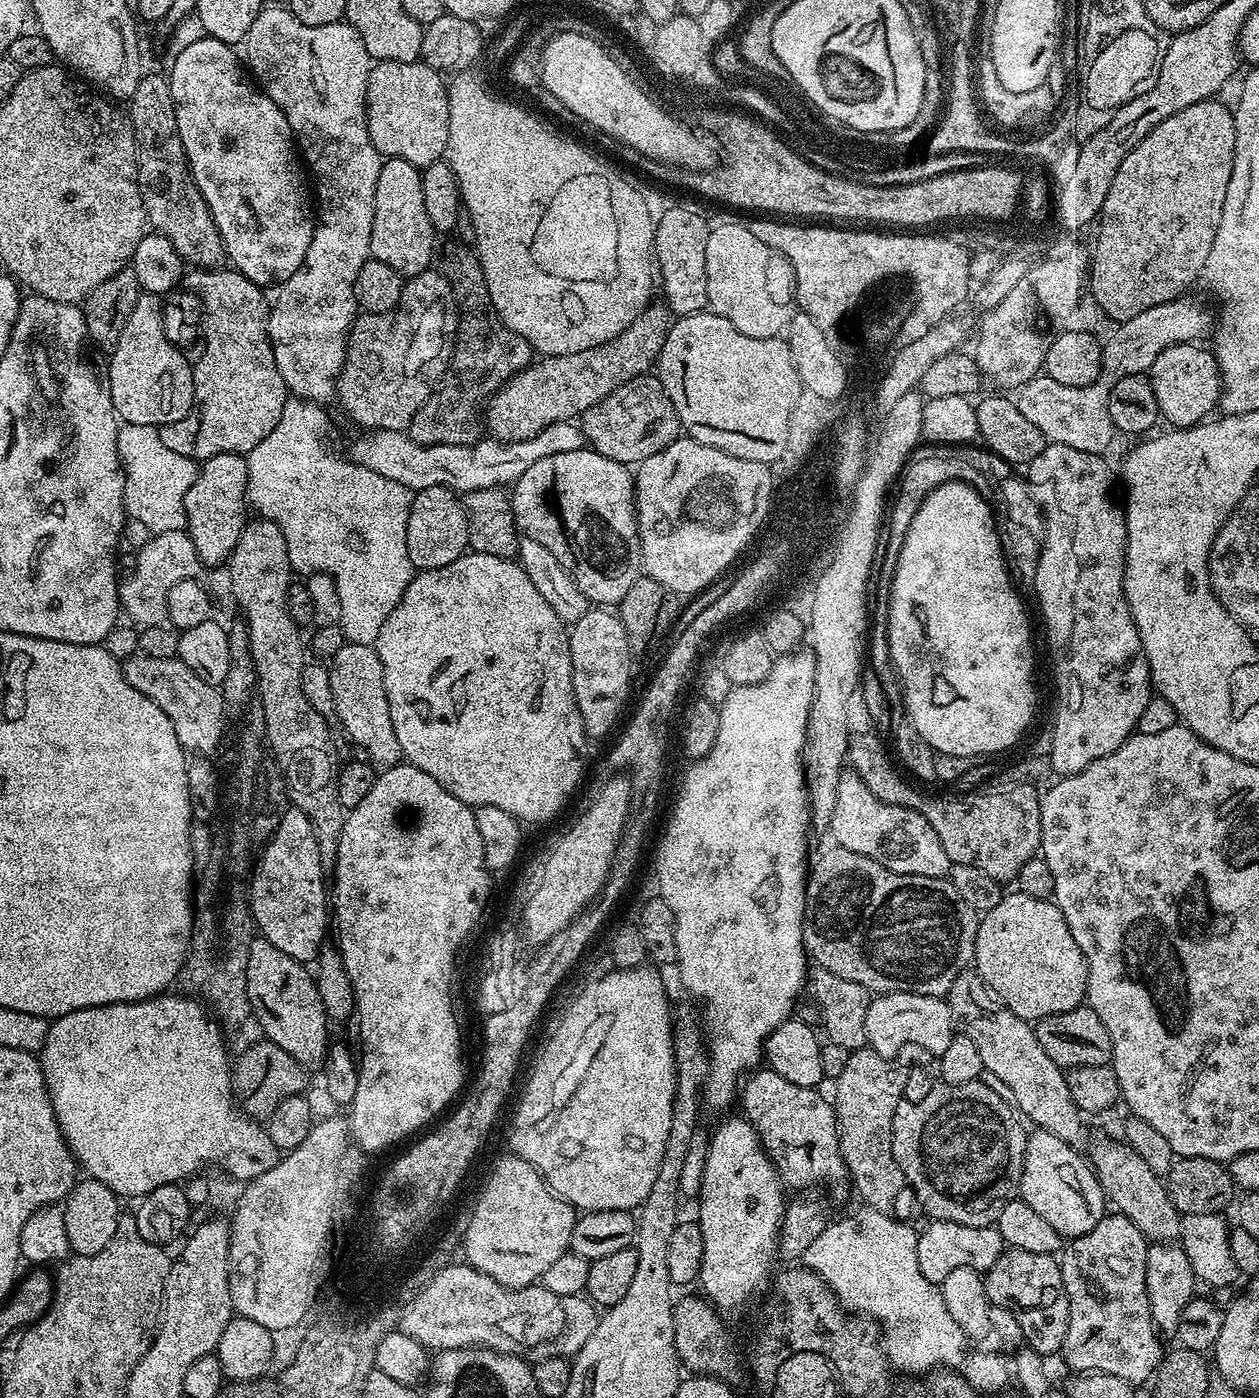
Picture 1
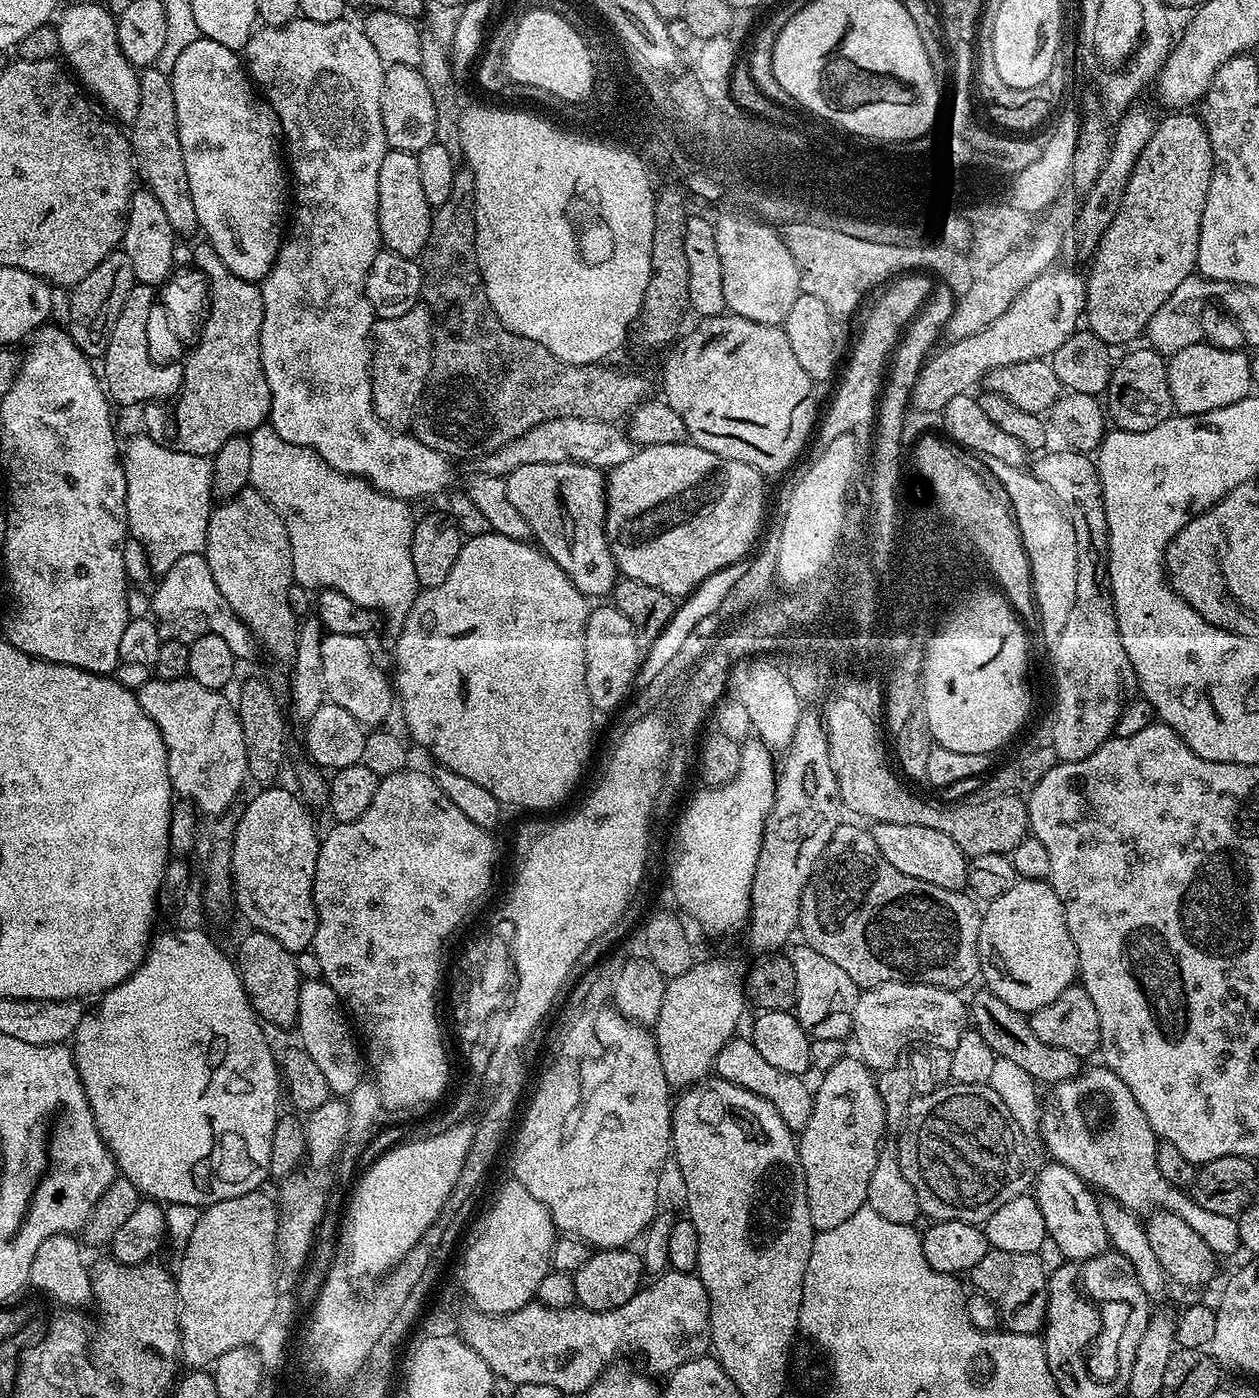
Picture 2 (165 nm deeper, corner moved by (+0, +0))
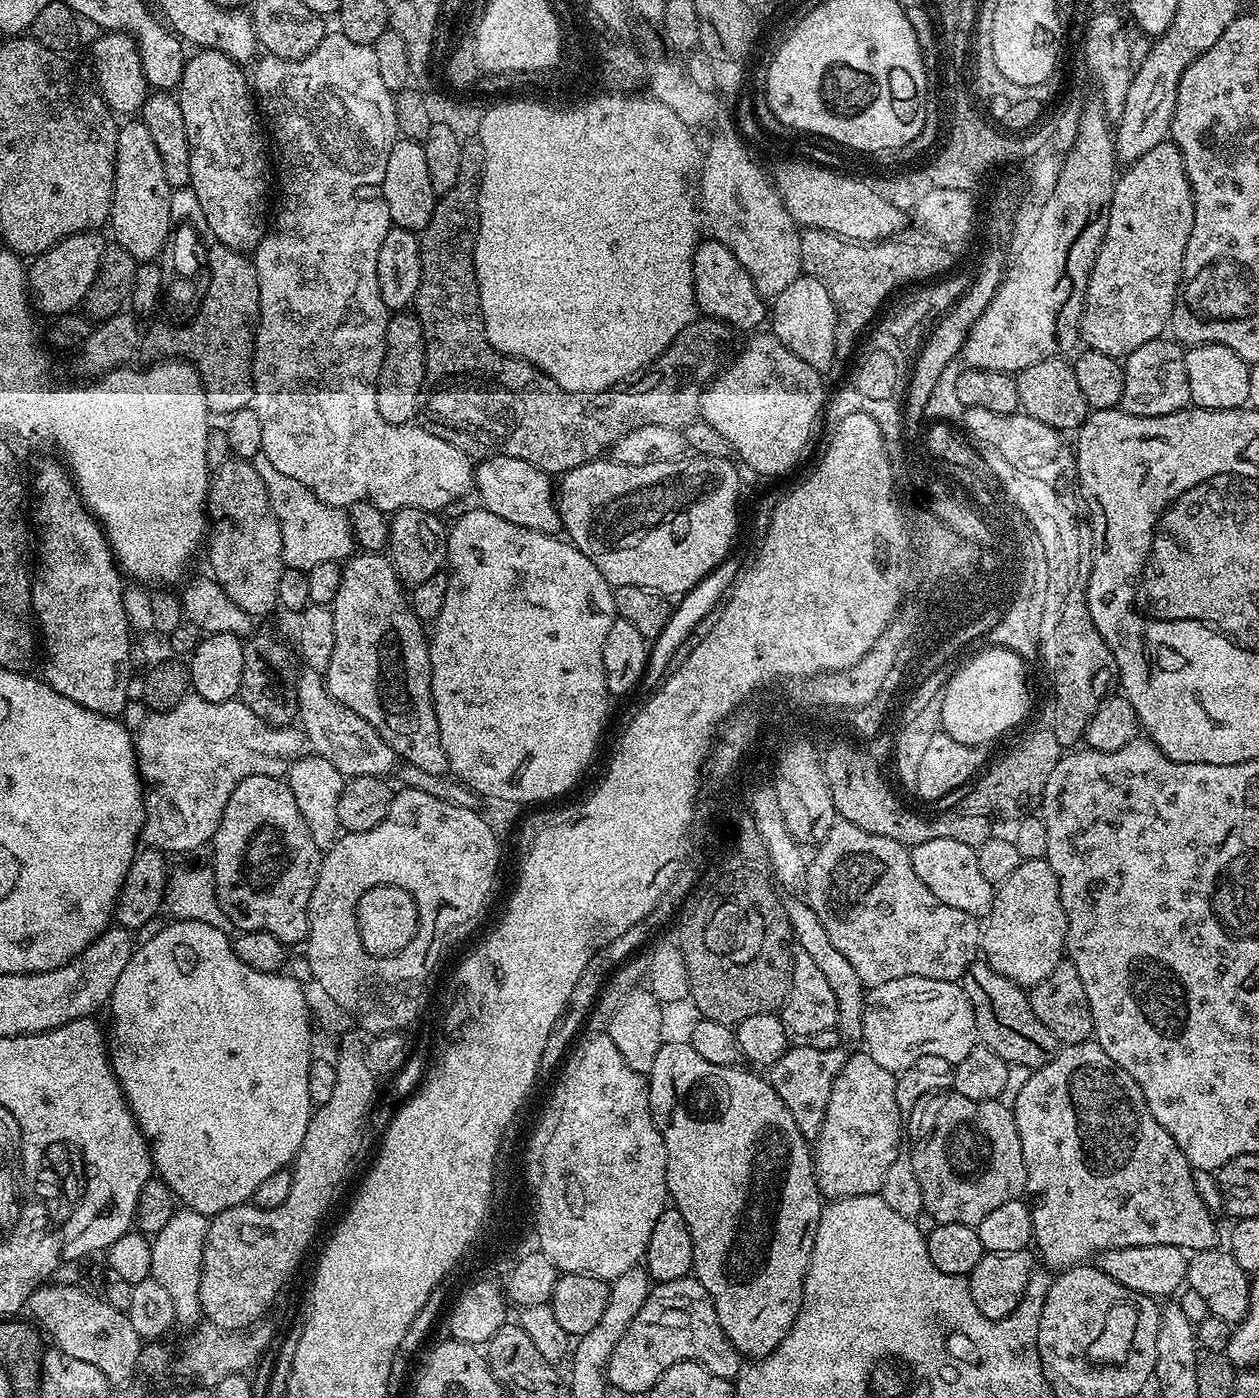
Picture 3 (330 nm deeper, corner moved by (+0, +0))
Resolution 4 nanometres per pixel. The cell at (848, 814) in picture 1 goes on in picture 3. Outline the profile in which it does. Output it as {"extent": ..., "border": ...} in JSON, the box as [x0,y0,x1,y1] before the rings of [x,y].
{"extent":[910,838,996,918],"border":[[[930,838],[930,842],[916,842],[913,845],[910,855],[914,874],[922,878],[922,886],[926,886],[926,890],[930,890],[938,902],[946,902],[946,906],[977,918],[987,917],[996,893],[994,885],[982,875],[978,867],[975,848],[966,846],[966,842],[954,842],[954,838]]]}

